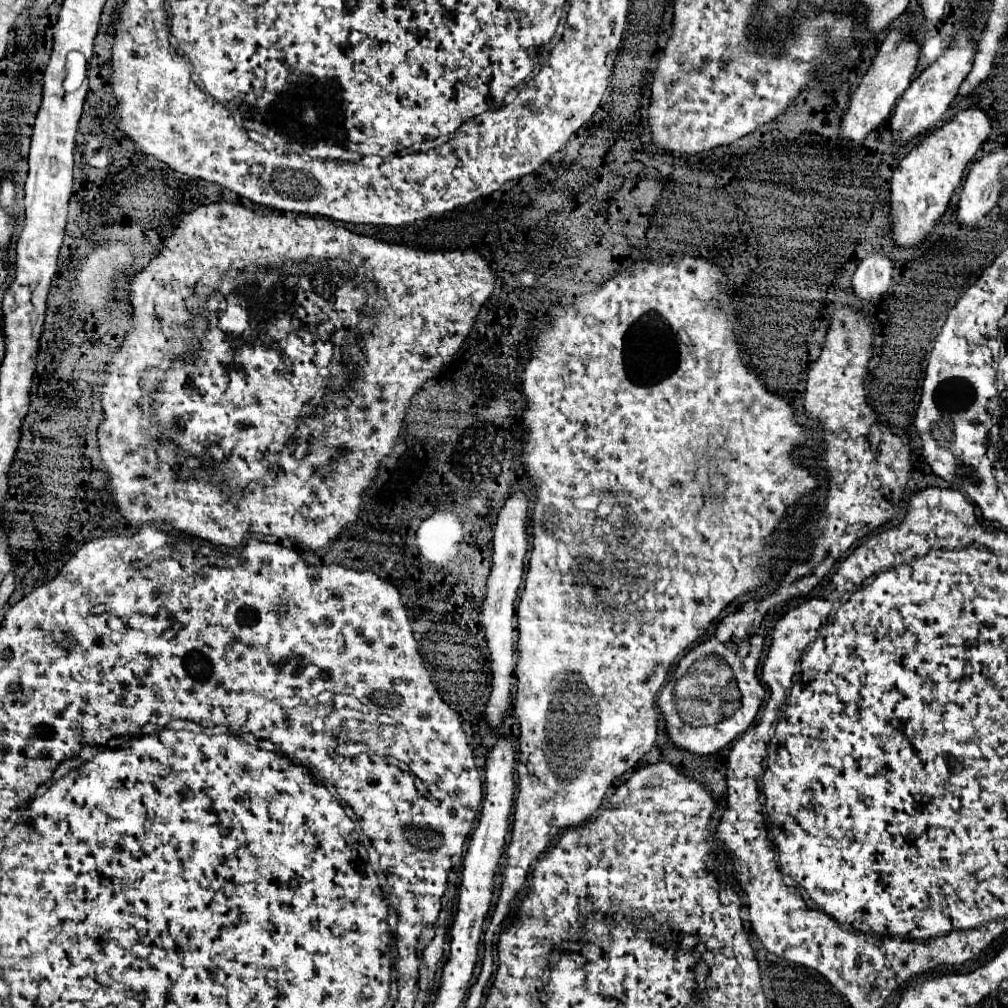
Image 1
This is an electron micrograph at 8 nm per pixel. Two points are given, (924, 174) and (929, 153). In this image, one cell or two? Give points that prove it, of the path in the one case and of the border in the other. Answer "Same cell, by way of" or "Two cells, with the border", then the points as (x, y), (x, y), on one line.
Same cell, by way of (928, 164)

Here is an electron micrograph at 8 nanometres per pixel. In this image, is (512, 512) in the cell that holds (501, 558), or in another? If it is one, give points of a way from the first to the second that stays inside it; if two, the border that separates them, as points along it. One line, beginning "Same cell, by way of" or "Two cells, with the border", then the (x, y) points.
Same cell, by way of (500, 536)

